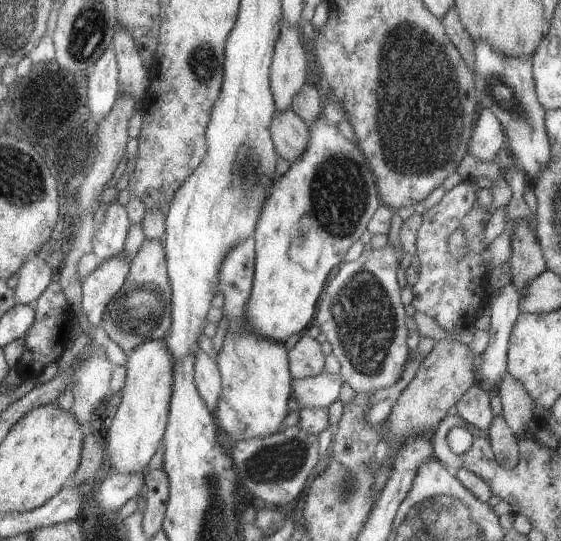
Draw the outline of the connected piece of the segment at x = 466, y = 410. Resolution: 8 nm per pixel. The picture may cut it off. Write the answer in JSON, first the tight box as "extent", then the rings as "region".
{"extent":[453,383,495,431],"region":[[[476,383],[462,395],[453,411],[476,428],[487,431],[495,417],[490,407],[489,393],[490,391]]]}

